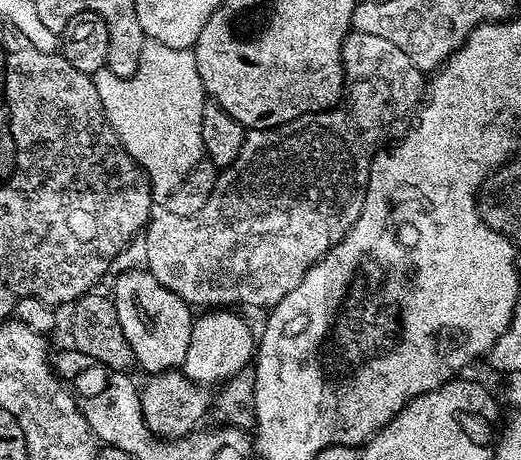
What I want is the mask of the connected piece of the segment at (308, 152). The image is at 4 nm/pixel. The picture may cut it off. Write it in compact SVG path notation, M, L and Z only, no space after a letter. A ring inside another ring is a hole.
M351 30L342 42L342 70L344 72L344 98L339 106L330 108L329 111L317 111L311 115L300 117L296 121L288 121L279 127L266 127L264 130L251 128L247 130L244 145L241 146L240 157L231 167L223 167L218 171L218 180L215 181L215 188L212 195L208 197L207 204L194 216L180 217L163 210L155 214L144 228L146 235L146 263L145 270L150 272L164 289L172 289L178 297L186 303L198 309L222 309L227 305L237 305L242 307L266 307L274 308L277 303L284 301L300 281L304 281L304 273L313 263L317 263L331 247L335 247L345 237L348 228L355 224L363 211L363 203L366 200L366 189L368 177L370 176L370 162L378 154L383 146L382 138L386 135L386 130L393 123L398 123L402 118L413 116L417 112L424 96L428 91L427 76L404 53L404 49L396 49L392 41L384 41L384 37L375 37L372 33L360 33Z

